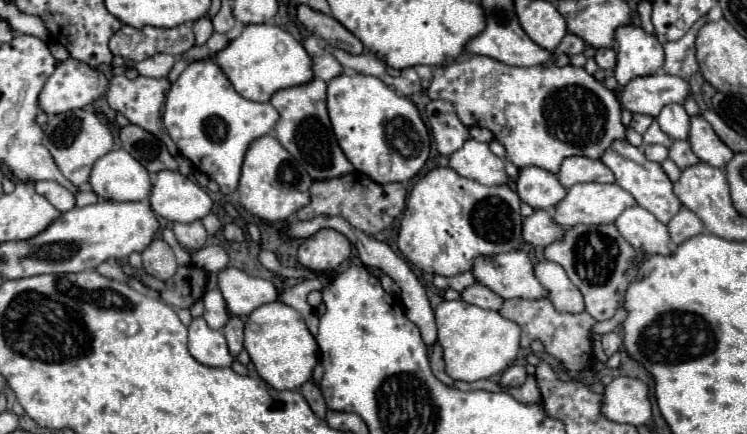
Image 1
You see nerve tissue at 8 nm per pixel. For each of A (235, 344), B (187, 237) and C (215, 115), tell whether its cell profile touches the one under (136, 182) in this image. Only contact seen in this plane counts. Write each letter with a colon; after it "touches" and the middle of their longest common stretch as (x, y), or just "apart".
A: apart
B: apart
C: apart

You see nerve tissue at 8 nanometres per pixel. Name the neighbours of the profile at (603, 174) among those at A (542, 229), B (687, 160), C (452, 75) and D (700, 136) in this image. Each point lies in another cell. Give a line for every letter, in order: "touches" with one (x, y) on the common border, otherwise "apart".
A: apart
B: apart
C: touches (575, 155)
D: apart

